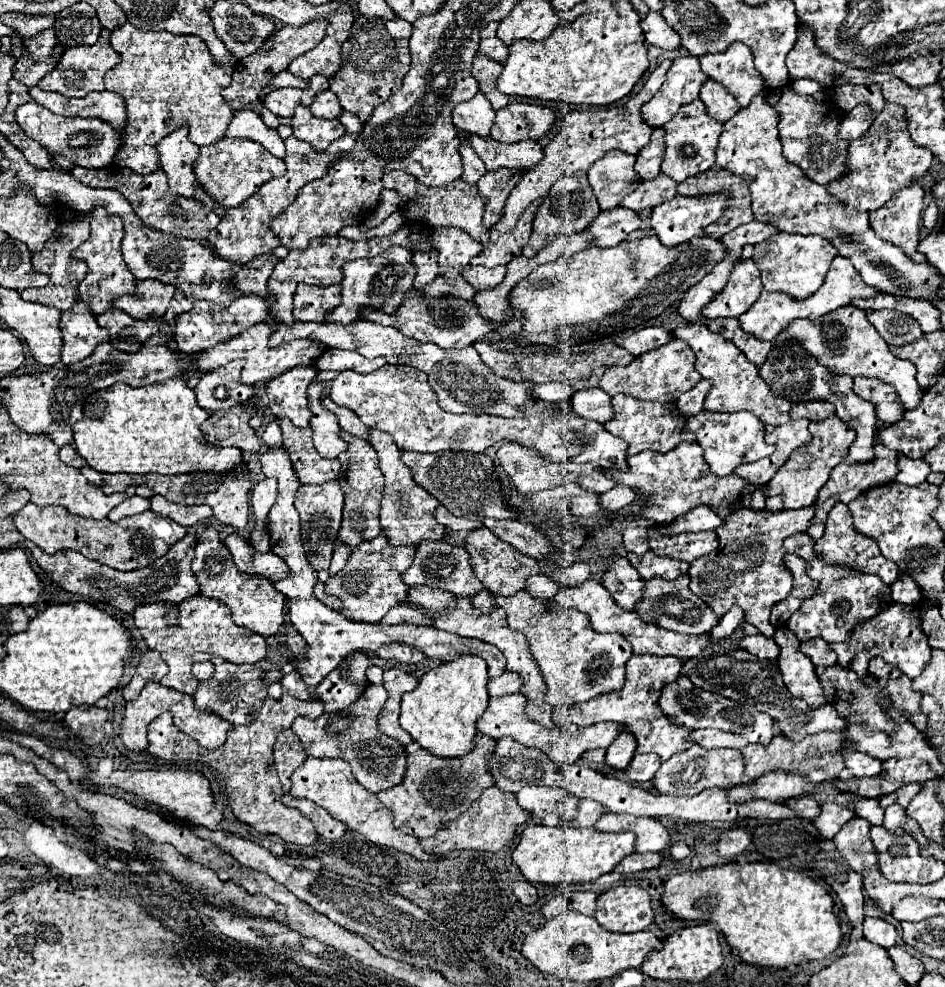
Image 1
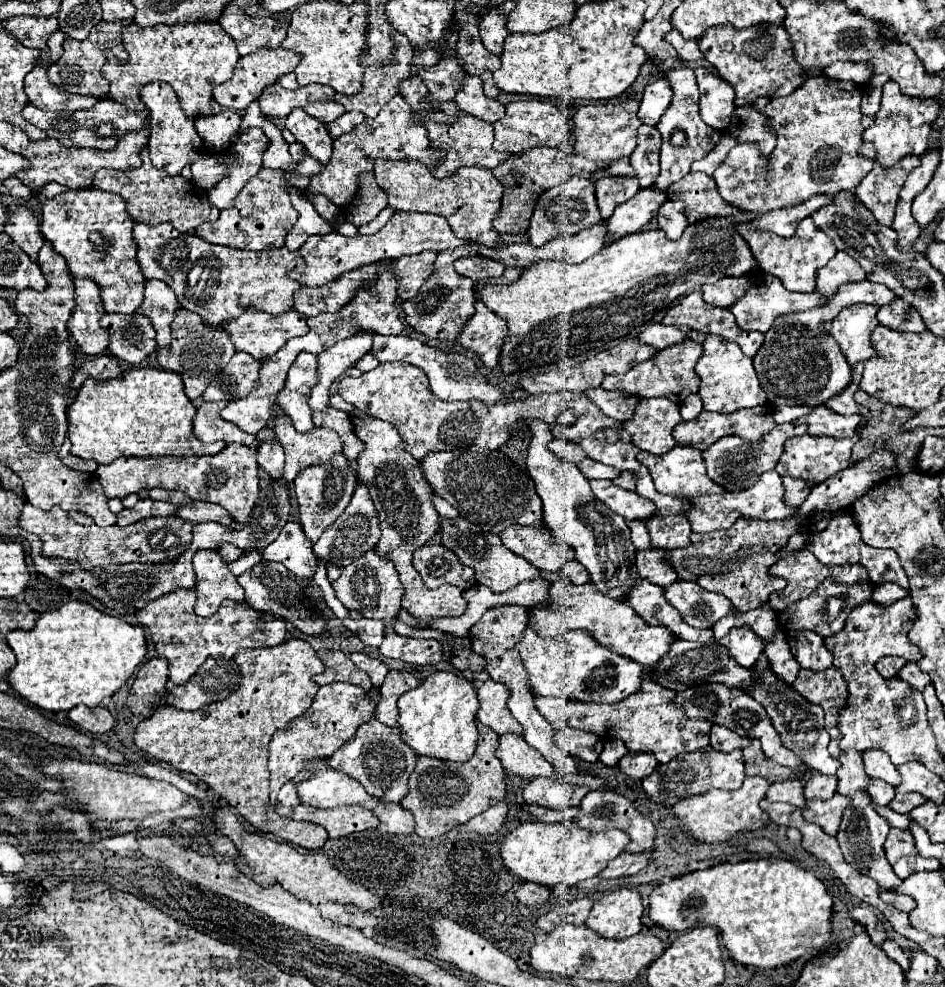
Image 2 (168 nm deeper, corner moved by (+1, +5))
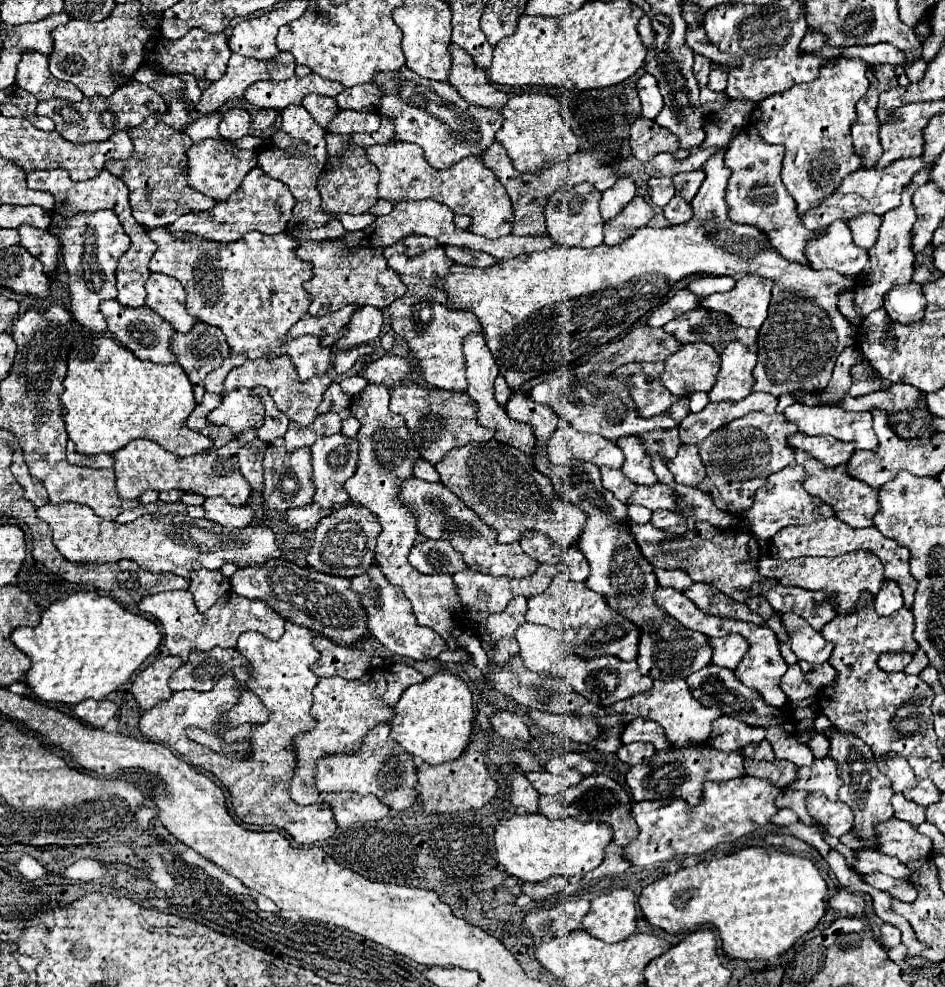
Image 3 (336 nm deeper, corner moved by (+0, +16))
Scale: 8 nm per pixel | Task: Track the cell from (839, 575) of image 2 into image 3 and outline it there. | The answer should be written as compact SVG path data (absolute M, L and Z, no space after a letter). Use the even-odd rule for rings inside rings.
M865 550L835 556L835 558L803 558L803 560L771 560L769 556L763 556L759 560L759 574L765 578L775 578L785 586L799 586L805 590L823 590L827 596L831 596L837 604L837 614L849 614L857 608L859 596L863 592L869 592L873 598L877 596L879 588L883 586L883 564L881 560Z

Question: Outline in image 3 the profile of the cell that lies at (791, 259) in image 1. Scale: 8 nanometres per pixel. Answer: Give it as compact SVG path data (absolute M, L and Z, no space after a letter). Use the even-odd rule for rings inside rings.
M753 126L743 128L731 142L727 154L725 154L725 164L731 168L731 178L729 178L729 188L725 194L725 200L729 204L729 218L741 224L751 224L757 228L763 228L781 256L785 256L791 262L807 264L805 258L805 246L811 236L819 236L817 232L811 232L803 226L799 214L795 212L795 200L787 192L787 188L781 182L781 162L785 156L783 146L767 144L761 136L759 130Z

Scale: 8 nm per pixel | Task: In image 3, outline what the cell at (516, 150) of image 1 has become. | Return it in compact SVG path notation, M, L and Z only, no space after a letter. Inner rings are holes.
M407 66L395 70L395 72L377 72L371 80L381 88L381 104L379 104L379 114L387 116L395 124L395 138L399 142L411 142L423 148L425 160L437 168L451 168L455 162L459 162L465 156L481 156L493 142L495 142L495 132L499 130L501 124L501 112L499 110L489 110L483 106L467 104L463 98L457 96L457 90L449 82L437 82L437 80L427 80L419 76L417 72L409 70Z

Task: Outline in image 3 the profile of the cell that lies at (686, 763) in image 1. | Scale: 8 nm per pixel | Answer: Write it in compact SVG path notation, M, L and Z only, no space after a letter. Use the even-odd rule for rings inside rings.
M669 748L655 752L655 756L647 762L635 764L627 770L625 782L631 788L631 796L635 802L641 800L661 800L661 798L681 798L687 804L697 804L703 796L703 784L707 780L721 782L729 778L743 776L743 754L741 752L719 752L715 748Z

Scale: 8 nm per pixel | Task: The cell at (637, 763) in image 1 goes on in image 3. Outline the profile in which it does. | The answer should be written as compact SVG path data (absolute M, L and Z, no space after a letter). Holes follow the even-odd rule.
M633 742L633 744L623 744L617 752L617 758L629 766L639 764L639 762L647 762L651 756L655 754L653 744L649 742Z

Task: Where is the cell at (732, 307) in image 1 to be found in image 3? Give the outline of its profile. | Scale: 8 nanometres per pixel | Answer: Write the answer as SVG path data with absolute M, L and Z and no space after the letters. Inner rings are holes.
M703 276L703 278L695 278L687 284L687 290L691 290L695 296L709 296L715 292L727 292L735 286L733 278L727 276Z

